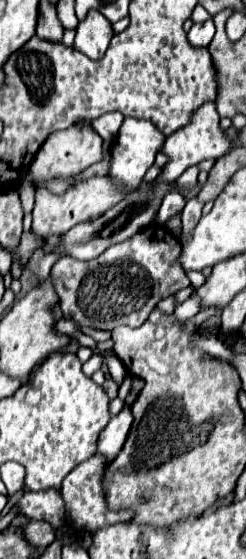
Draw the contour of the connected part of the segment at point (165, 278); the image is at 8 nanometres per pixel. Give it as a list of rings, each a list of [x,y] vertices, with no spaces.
[[[149,224],[91,262],[61,256],[51,270],[51,282],[61,298],[63,316],[97,330],[113,330],[123,324],[131,328],[141,326],[159,300],[191,284],[179,264],[179,254],[181,242],[177,236],[161,224]]]

